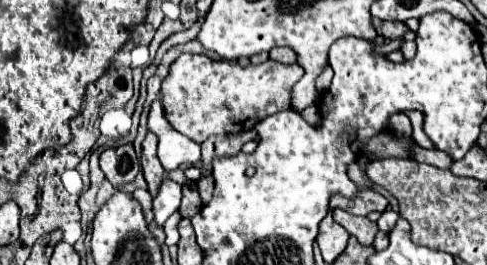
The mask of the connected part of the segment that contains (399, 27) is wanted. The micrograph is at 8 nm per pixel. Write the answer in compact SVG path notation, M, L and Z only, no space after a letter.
M372 18L372 26L374 26L376 34L386 38L386 40L402 38L408 32L408 28L402 22L384 22L384 20L378 20L378 18Z

